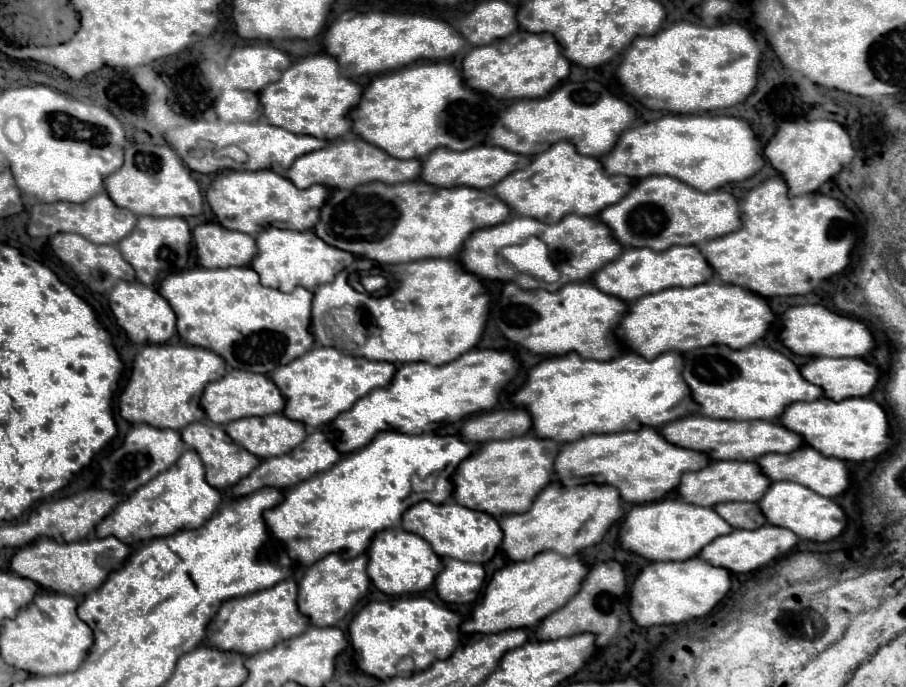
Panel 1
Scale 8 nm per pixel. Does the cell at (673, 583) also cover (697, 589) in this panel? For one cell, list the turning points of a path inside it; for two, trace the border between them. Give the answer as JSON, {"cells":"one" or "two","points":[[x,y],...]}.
{"cells":"one","points":[[685,585]]}

